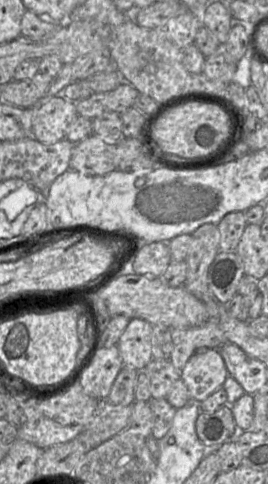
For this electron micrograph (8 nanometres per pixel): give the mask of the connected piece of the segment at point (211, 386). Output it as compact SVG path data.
M217 348L197 350L180 371L191 400L197 403L223 387L228 376L224 359Z

